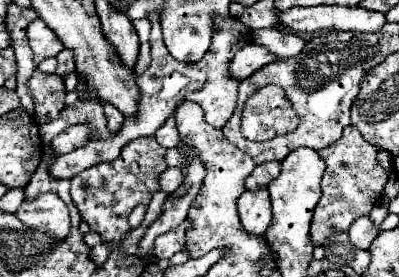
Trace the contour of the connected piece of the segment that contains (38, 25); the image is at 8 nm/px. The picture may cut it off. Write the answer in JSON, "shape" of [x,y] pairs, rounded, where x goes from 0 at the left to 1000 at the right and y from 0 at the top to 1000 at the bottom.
{"shape":[[[88,69],[68,97],[68,141],[73,170],[83,184],[83,220],[98,235],[118,206],[138,206],[148,184],[158,184],[158,155],[138,134],[138,119],[113,90],[108,69]]]}

